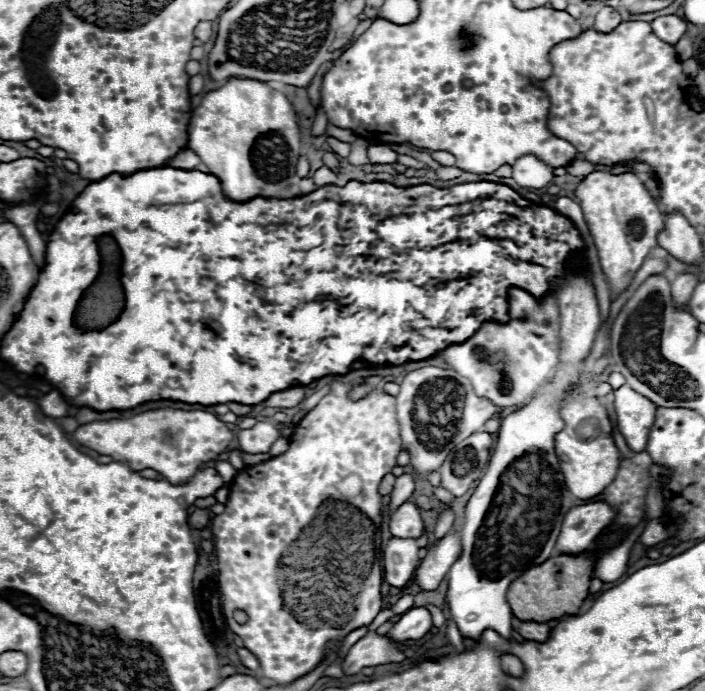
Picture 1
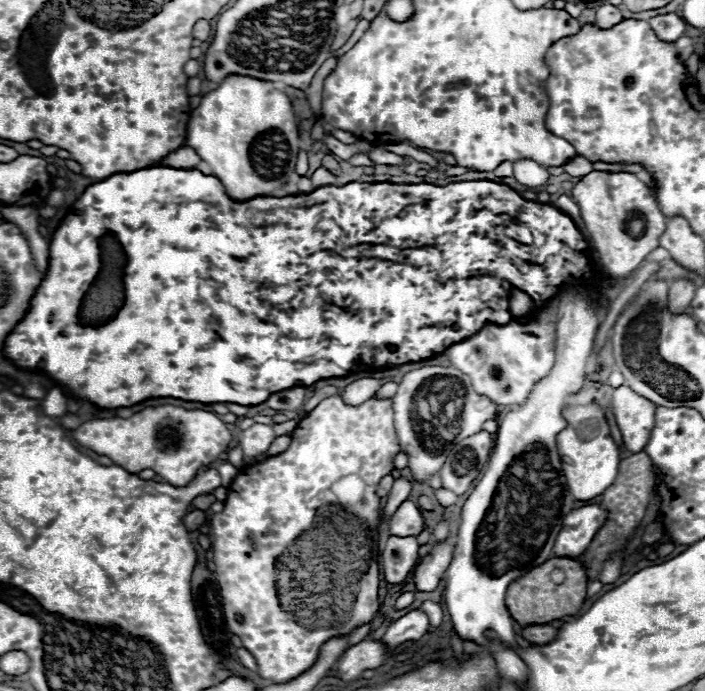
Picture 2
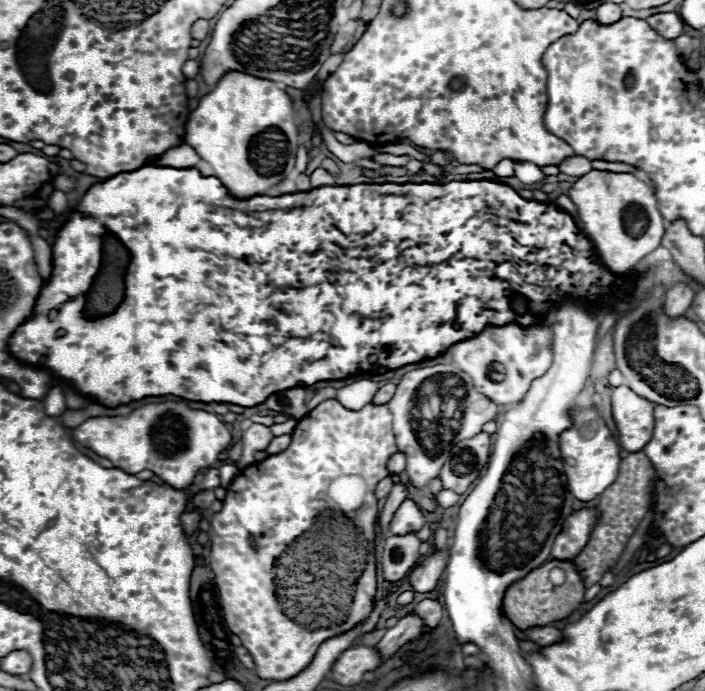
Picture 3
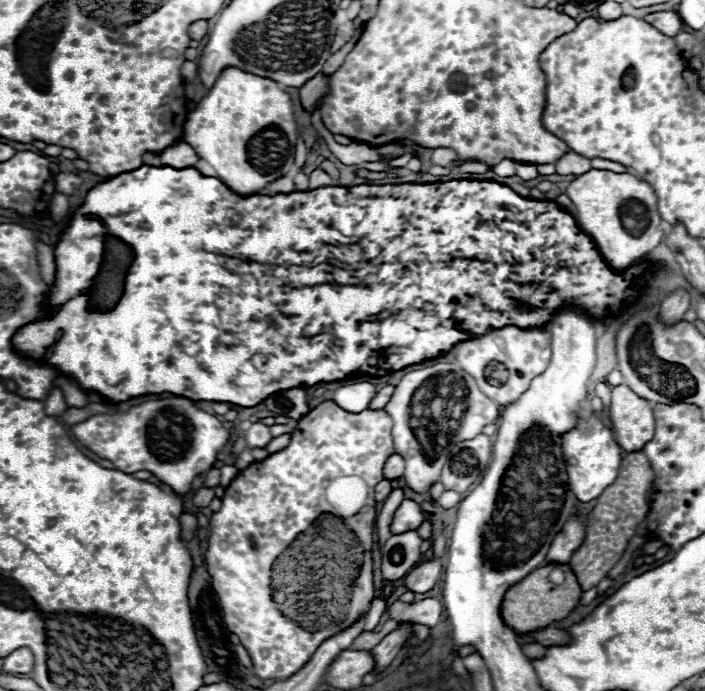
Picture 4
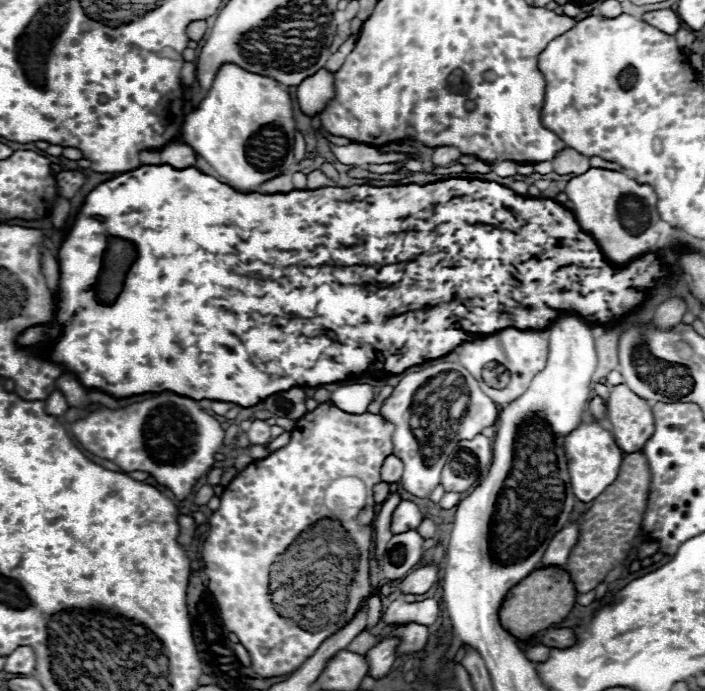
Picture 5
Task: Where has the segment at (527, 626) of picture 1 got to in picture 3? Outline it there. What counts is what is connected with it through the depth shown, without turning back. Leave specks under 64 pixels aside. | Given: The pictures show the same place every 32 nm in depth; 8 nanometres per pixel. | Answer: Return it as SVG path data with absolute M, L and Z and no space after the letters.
M536 626L536 628L530 628L524 632L524 636L540 646L550 646L554 642L558 642L562 638L560 630L558 628L552 628L552 626Z

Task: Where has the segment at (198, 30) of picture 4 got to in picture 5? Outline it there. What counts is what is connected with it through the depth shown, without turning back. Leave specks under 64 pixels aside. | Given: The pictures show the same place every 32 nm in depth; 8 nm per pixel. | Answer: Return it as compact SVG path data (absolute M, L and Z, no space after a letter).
M196 20L196 22L192 22L192 24L188 26L186 34L188 34L188 38L190 38L190 40L196 40L196 42L198 42L198 40L202 40L202 38L204 38L206 30L208 30L206 22L204 22L204 20Z

